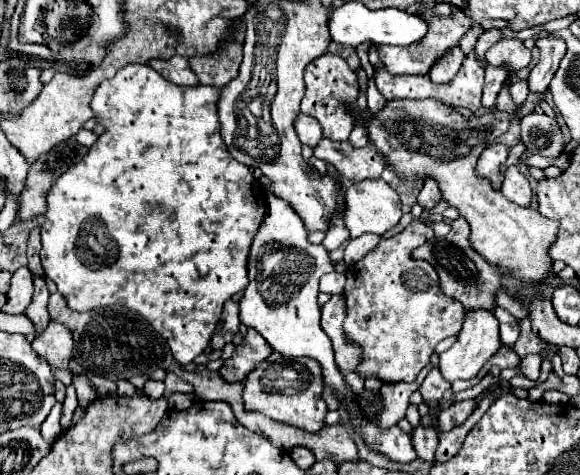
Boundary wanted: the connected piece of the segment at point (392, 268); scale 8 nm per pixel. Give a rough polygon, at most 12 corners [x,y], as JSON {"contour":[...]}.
{"contour":[[410,223],[346,269],[356,373],[414,381],[464,309]]}

